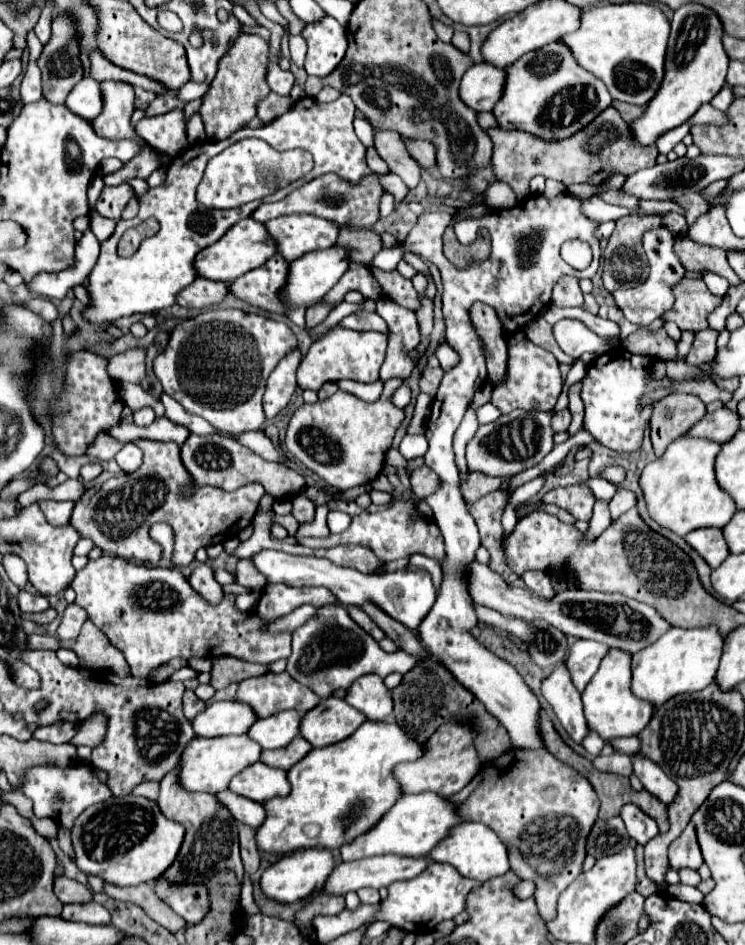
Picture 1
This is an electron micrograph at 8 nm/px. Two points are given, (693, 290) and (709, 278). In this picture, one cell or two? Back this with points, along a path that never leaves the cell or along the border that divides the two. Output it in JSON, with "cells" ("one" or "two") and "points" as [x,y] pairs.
{"cells":"two","points":[[703,280],[705,282],[705,285],[707,286],[707,289],[709,289],[709,291],[714,296],[720,297],[722,295]]}

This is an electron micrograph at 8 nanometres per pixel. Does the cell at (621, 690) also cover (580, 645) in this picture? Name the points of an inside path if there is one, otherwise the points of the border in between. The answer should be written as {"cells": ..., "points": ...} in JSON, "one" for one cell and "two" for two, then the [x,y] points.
{"cells":"two","points":[[581,694],[587,688],[589,681],[595,676],[603,657],[607,655],[610,648]]}

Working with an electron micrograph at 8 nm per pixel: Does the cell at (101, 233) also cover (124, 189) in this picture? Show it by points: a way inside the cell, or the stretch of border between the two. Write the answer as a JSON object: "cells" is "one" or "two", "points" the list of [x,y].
{"cells":"two","points":[[92,211],[99,213],[101,217],[106,217],[107,219],[112,219],[113,221],[117,222]]}

